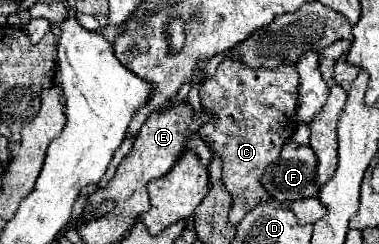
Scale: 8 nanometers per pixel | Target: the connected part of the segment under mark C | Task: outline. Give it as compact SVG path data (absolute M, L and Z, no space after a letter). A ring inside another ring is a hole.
M226 58L220 62L216 74L200 86L202 108L208 112L210 120L206 124L202 124L198 134L208 144L212 154L218 154L222 160L222 182L232 196L232 208L228 214L230 224L238 226L240 220L244 218L244 214L250 212L250 208L254 208L270 198L268 192L262 188L260 180L262 180L264 168L270 162L278 160L282 144L294 134L294 130L298 126L296 98L298 98L298 72L294 66L280 66L276 70L266 70L266 68L254 70L254 68L242 66L236 60Z

